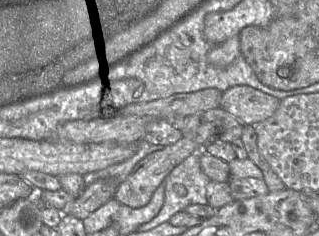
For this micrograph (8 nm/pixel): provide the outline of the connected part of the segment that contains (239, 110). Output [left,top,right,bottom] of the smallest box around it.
[221,85,280,125]

